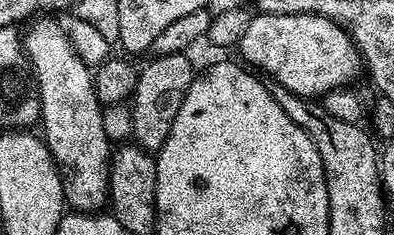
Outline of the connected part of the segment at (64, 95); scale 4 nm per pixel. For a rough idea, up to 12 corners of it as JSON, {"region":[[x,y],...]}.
{"region":[[66,27],[23,45],[43,141],[74,211],[109,197],[111,143],[94,71]]}

